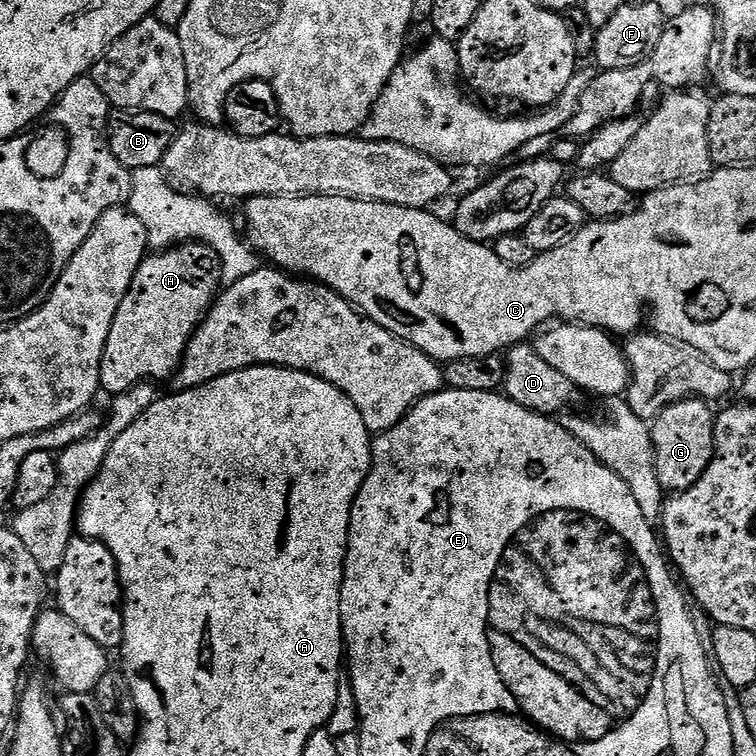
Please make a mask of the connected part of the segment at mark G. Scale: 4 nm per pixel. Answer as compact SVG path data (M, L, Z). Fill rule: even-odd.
M679 400L674 402L656 419L651 421L652 445L656 448L656 469L658 482L665 493L675 494L690 490L702 474L706 474L706 466L714 458L714 434L716 433L716 416L712 412L713 405L707 400Z

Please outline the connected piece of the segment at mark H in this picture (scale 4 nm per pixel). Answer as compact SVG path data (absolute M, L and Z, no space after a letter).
M189 242L144 257L134 282L114 314L110 338L100 363L100 387L106 393L129 392L136 384L175 376L196 327L208 315L222 288L218 254L210 246Z

